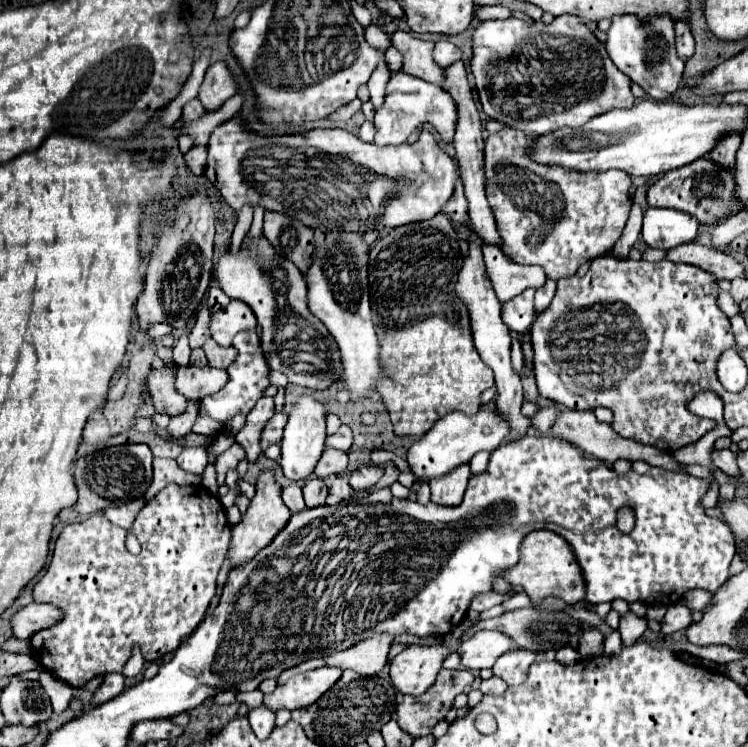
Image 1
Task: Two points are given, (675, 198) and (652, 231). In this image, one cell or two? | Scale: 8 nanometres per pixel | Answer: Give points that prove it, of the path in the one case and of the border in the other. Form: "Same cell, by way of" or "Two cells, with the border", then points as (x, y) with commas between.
Two cells, with the border (649, 207), (685, 211), (686, 213), (695, 215), (697, 222), (700, 222), (701, 224)

